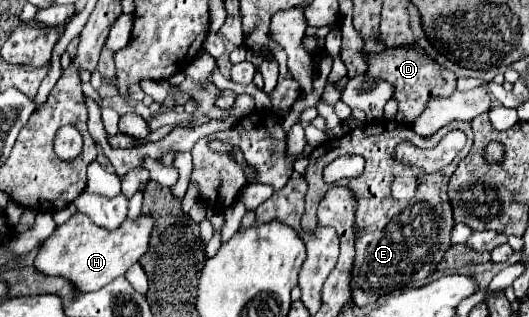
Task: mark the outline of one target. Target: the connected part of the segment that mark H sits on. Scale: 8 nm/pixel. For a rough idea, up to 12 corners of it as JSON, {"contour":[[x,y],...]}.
{"contour":[[75,213],[35,269],[97,291],[147,251],[153,219],[107,231]]}

